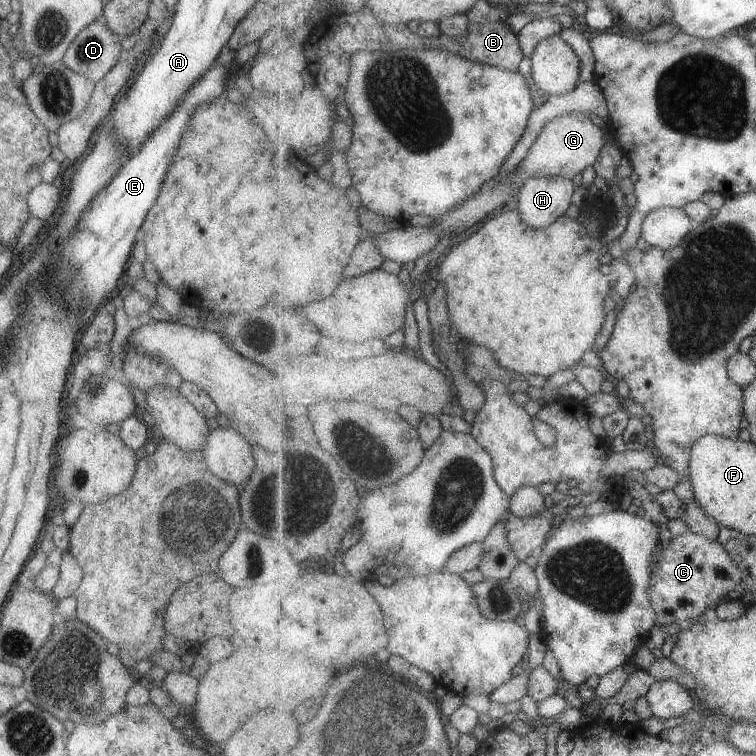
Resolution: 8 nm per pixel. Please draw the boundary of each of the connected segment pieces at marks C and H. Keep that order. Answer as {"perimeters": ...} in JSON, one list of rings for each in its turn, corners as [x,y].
{"perimeters":[[[[691,530],[681,536],[673,536],[668,547],[659,552],[659,558],[654,559],[652,568],[652,583],[649,592],[653,608],[658,614],[656,624],[662,628],[673,622],[703,618],[703,612],[707,608],[716,608],[728,601],[729,592],[733,592],[737,588],[737,584],[742,584],[740,578],[742,574],[731,560],[731,556],[723,544],[707,538],[707,535],[694,533]]],[[[564,176],[531,178],[519,192],[518,210],[523,222],[535,230],[551,226],[571,208],[575,184]]]]}

